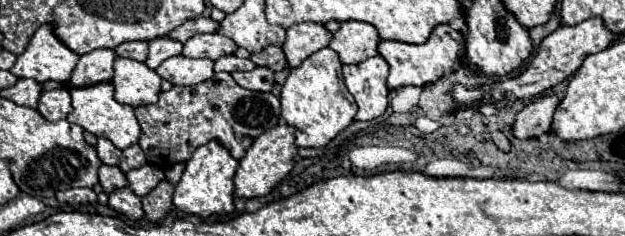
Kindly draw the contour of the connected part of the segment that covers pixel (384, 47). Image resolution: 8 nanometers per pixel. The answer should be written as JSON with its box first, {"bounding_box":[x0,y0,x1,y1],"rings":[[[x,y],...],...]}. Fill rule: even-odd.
{"bounding_box":[378,25,464,89],"rings":[[[436,25],[430,39],[422,45],[410,45],[410,43],[400,43],[400,41],[380,41],[378,53],[390,65],[388,89],[398,89],[398,87],[406,87],[406,85],[424,87],[424,85],[436,83],[446,71],[456,67],[462,43],[464,43],[462,33],[452,29],[450,25]]]}

